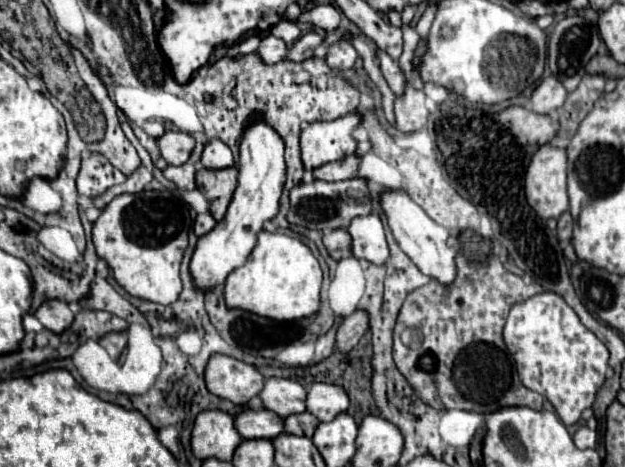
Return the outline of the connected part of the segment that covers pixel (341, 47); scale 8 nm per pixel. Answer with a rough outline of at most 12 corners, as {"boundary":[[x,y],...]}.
{"boundary":[[348,39],[334,43],[326,61],[332,69],[350,69],[358,59]]}

